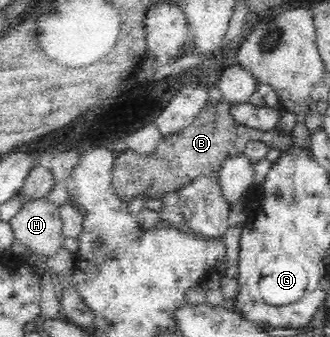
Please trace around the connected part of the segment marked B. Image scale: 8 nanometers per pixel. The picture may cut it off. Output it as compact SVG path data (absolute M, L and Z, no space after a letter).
M228 99L220 100L216 104L208 101L189 125L163 137L154 152L141 155L129 148L120 152L114 159L111 176L111 187L116 196L124 204L129 204L136 198L145 198L146 201L153 198L162 199L164 194L187 187L192 180L200 176L214 178L224 160L242 154L246 144L252 140L260 140L270 149L275 148L282 153L294 146L292 130L280 132L278 128L271 131L250 128L234 119L233 105Z

